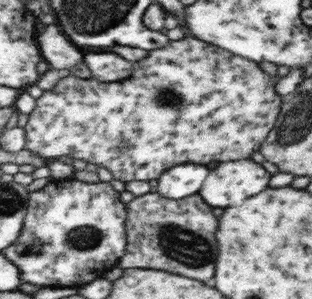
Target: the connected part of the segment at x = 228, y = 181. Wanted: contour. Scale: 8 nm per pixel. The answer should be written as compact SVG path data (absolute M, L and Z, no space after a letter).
M249 159L219 162L215 169L211 169L211 177L207 177L207 185L203 185L203 193L199 195L211 207L233 207L263 191L267 179L269 173Z

